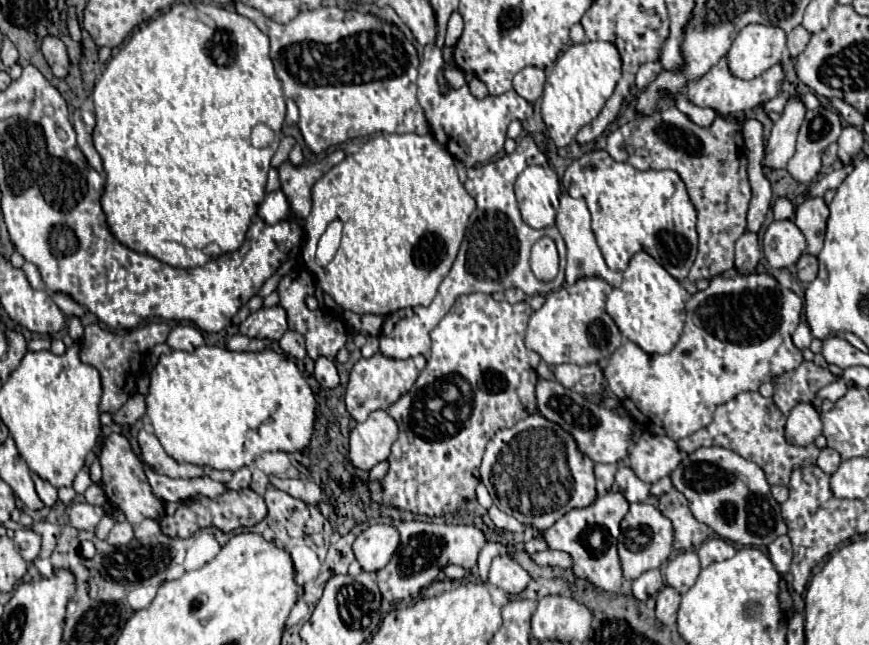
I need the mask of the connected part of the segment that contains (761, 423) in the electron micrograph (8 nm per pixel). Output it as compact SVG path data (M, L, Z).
M742 392L734 400L716 408L714 422L710 426L690 434L688 438L681 439L678 446L686 454L708 444L734 450L742 458L756 462L764 470L770 486L774 484L786 486L790 480L790 472L800 466L816 464L820 450L816 448L816 444L808 444L804 448L788 444L784 438L784 422L786 422L786 416L778 410L772 398L764 398L758 392Z

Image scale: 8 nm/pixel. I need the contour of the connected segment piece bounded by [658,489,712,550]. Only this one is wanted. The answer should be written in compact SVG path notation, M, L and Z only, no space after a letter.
M677 490L660 496L660 512L672 522L674 526L674 548L678 550L696 550L702 542L706 542L712 532L706 524L700 524L690 508L688 500Z

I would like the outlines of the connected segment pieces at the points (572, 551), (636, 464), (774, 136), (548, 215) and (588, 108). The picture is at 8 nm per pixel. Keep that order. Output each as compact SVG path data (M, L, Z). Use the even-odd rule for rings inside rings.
M608 492L596 498L594 504L586 508L576 508L566 512L556 524L542 532L542 540L550 550L562 550L572 558L572 572L576 578L582 578L596 586L602 592L616 594L622 586L622 568L616 552L616 540L620 534L620 520L628 512L626 498L616 492Z
M644 432L636 440L634 450L630 450L628 456L630 468L646 484L654 484L660 478L668 476L680 464L680 460L682 454L674 440L650 432Z
M788 98L788 104L782 112L782 118L778 122L774 122L772 134L770 134L766 150L764 150L762 166L778 170L778 168L784 168L788 164L790 156L794 156L796 134L798 134L798 128L802 124L804 112L806 112L806 108L800 100Z
M528 166L518 176L514 184L514 192L516 192L522 218L532 228L546 228L554 224L554 216L558 210L560 179L552 168Z
M586 42L568 46L556 60L546 78L542 96L542 120L552 142L562 148L568 146L584 124L590 124L612 96L620 80L620 54L610 42Z

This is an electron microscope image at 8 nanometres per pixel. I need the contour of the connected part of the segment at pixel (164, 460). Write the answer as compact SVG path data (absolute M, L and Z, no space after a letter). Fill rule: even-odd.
M140 430L138 442L140 442L140 448L142 448L144 462L152 470L156 470L158 474L166 474L170 478L198 478L198 476L204 476L200 466L178 464L174 458L170 458L164 452L164 448L160 446L160 442L158 442L158 438L154 434L148 434L146 430Z

